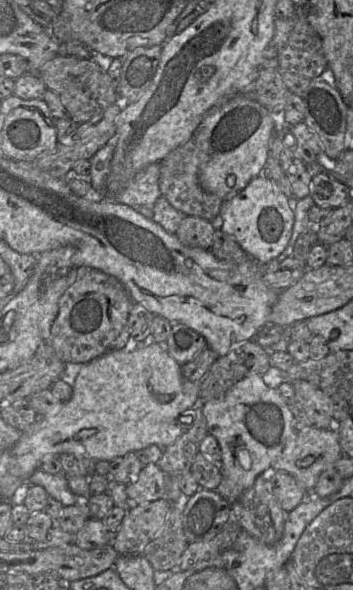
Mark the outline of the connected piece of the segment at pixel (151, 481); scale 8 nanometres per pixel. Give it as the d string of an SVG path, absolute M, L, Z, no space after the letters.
M147 464L136 480L127 485L128 498L147 504L167 496L167 475L157 464Z

